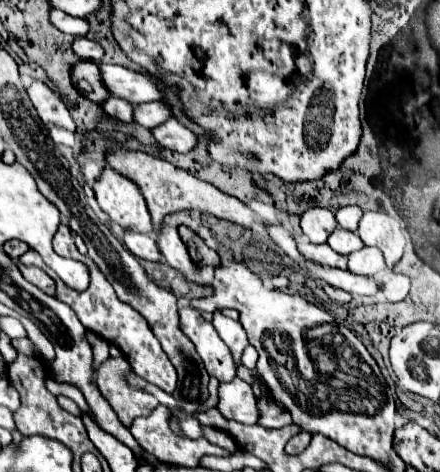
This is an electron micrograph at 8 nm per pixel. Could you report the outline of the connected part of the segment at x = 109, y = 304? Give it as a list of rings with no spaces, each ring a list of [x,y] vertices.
[[[59,224],[59,230],[57,230],[57,234],[55,234],[55,248],[61,248],[61,254],[73,254],[66,257],[75,258],[89,266],[89,272],[91,272],[89,288],[83,292],[78,292],[68,287],[47,264],[43,264],[41,256],[35,254],[35,250],[27,250],[19,260],[21,260],[23,264],[35,264],[35,266],[43,268],[55,281],[57,286],[55,298],[59,298],[61,302],[69,304],[69,306],[75,310],[75,314],[81,318],[81,324],[83,324],[87,330],[99,334],[101,338],[105,338],[105,340],[115,342],[115,344],[121,348],[121,352],[125,354],[127,362],[131,364],[131,368],[133,368],[133,372],[135,372],[137,376],[141,376],[143,380],[147,380],[147,382],[151,382],[151,384],[155,384],[155,386],[159,386],[159,388],[165,390],[167,394],[173,394],[177,386],[177,372],[175,372],[173,364],[169,362],[167,354],[163,354],[163,348],[159,346],[159,340],[153,336],[153,332],[151,332],[147,320],[145,320],[137,310],[133,310],[131,306],[127,306],[125,302],[119,300],[110,282],[106,278],[103,278],[103,274],[99,272],[97,265],[91,262],[91,258],[77,252],[77,248],[75,248],[75,244],[73,244],[71,230],[67,228],[67,224]]]

